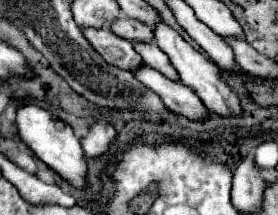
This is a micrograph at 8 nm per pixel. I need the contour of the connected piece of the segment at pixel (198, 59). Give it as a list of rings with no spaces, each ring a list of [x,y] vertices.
[[[159,19],[159,21],[153,25],[153,31],[155,31],[155,41],[157,41],[157,45],[159,45],[163,51],[167,51],[171,63],[173,63],[175,69],[179,71],[181,83],[187,85],[187,87],[191,87],[191,89],[199,95],[199,99],[205,103],[205,107],[207,107],[209,111],[213,111],[213,113],[217,113],[217,115],[221,115],[221,117],[241,117],[241,115],[243,115],[243,107],[241,107],[241,101],[239,101],[237,91],[221,79],[219,67],[217,67],[215,63],[211,63],[211,61],[205,59],[199,51],[195,51],[189,43],[185,43],[185,39],[183,39],[177,31],[173,31],[167,23],[163,23],[163,19]]]

